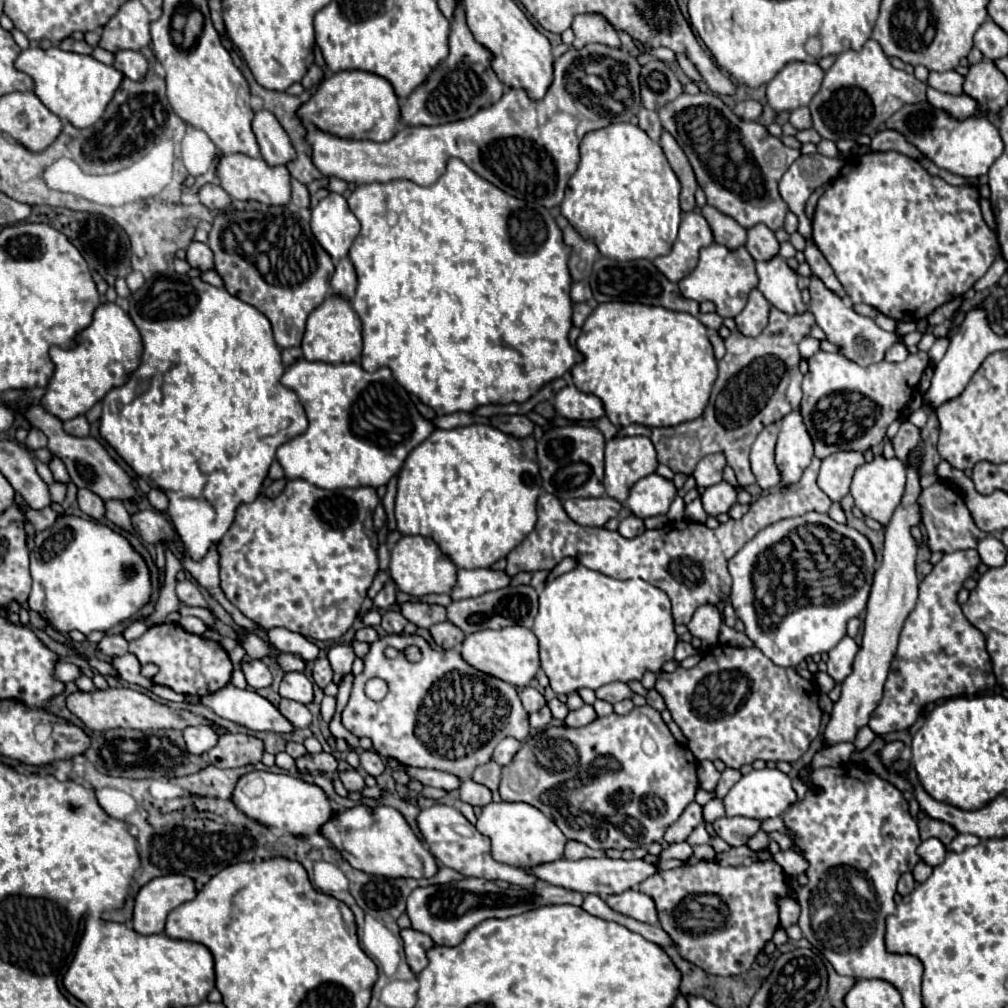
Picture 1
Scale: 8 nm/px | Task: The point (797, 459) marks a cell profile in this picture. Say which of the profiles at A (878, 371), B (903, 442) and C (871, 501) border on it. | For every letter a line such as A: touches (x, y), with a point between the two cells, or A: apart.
A: touches (807, 431)
B: apart
C: apart

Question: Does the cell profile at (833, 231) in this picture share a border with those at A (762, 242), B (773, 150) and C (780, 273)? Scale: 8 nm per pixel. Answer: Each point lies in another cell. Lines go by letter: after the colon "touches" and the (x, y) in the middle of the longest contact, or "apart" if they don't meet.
A: apart
B: apart
C: apart

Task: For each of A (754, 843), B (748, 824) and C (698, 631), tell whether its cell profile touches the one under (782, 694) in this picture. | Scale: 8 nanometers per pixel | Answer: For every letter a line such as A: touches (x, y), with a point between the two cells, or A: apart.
A: apart
B: apart
C: touches (712, 647)

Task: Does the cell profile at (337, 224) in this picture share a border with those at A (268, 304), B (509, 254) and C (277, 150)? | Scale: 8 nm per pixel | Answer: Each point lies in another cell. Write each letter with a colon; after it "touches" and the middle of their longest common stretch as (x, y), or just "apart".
A: touches (319, 242)
B: touches (358, 224)
C: apart

